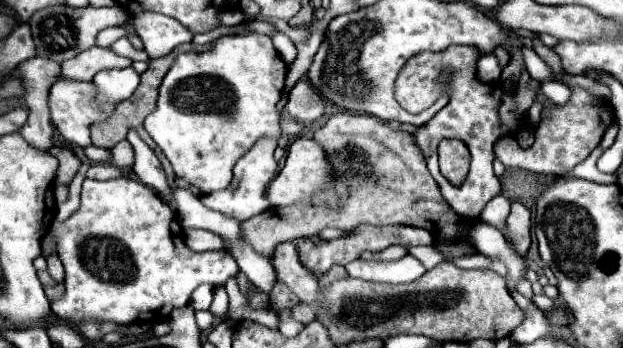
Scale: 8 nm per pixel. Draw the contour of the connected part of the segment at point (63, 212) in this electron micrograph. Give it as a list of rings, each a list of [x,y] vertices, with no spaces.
[[[84,164],[84,166],[80,168],[80,172],[76,174],[76,178],[70,182],[70,198],[68,198],[64,204],[58,204],[58,214],[56,214],[56,220],[58,220],[58,222],[64,222],[66,218],[70,218],[70,216],[78,210],[78,206],[80,206],[80,186],[82,186],[82,182],[84,182],[84,172],[86,172],[88,168],[90,168],[90,166]]]

